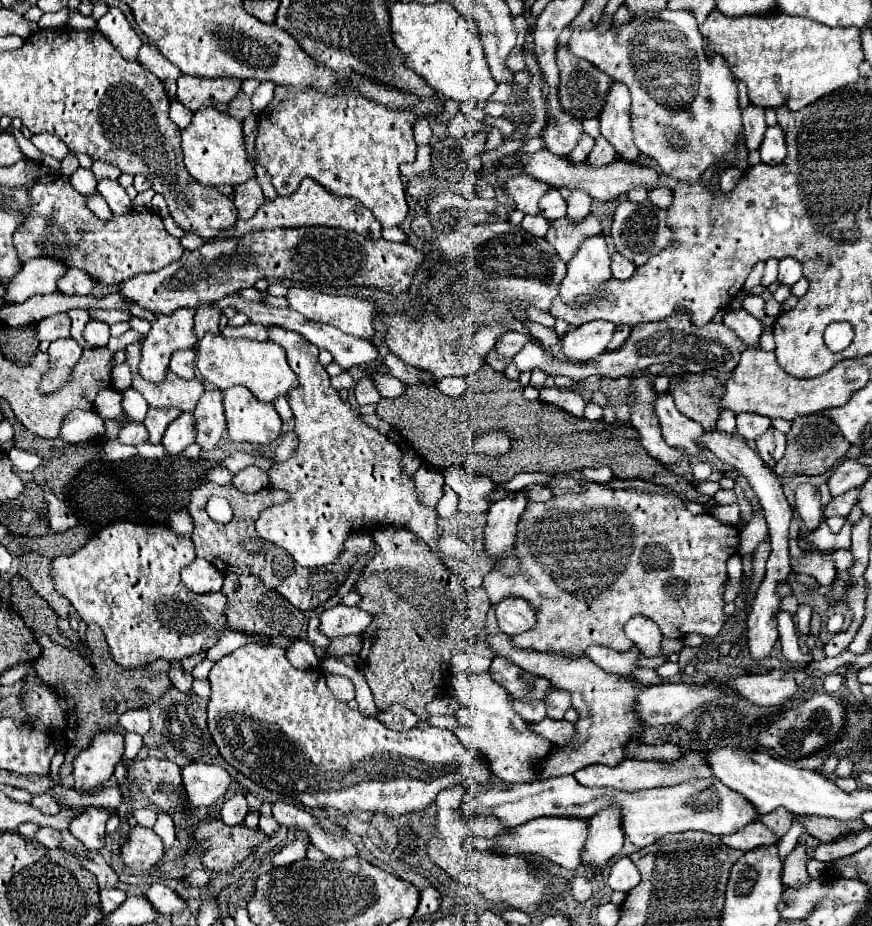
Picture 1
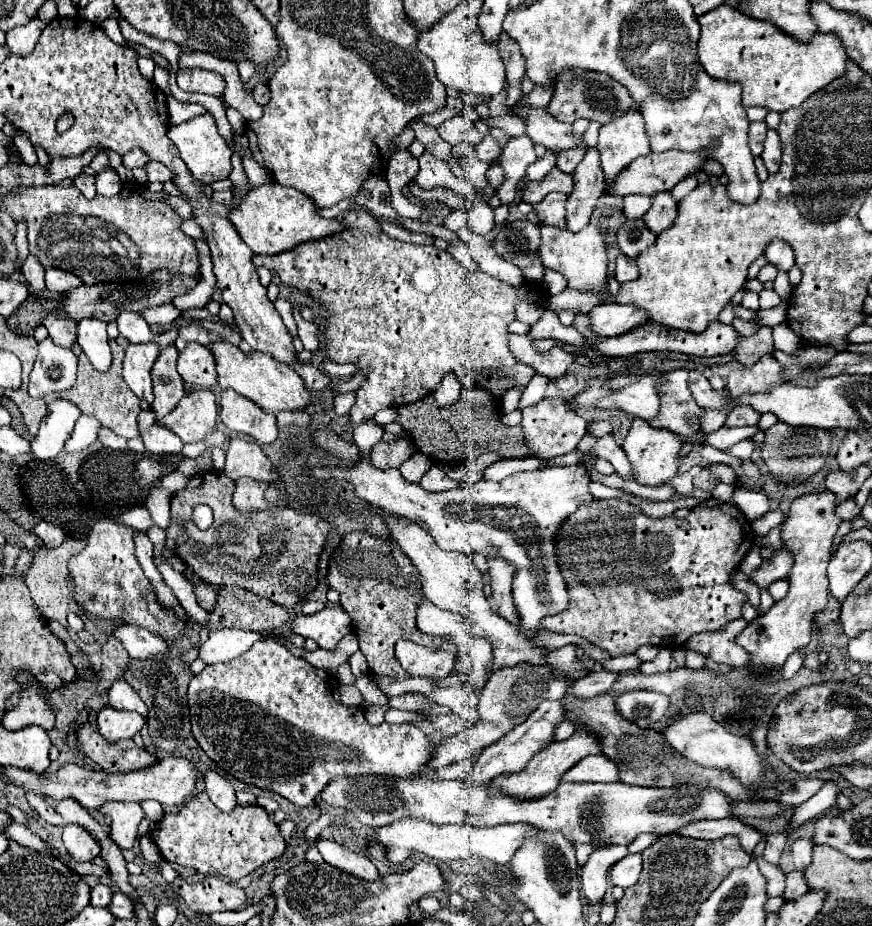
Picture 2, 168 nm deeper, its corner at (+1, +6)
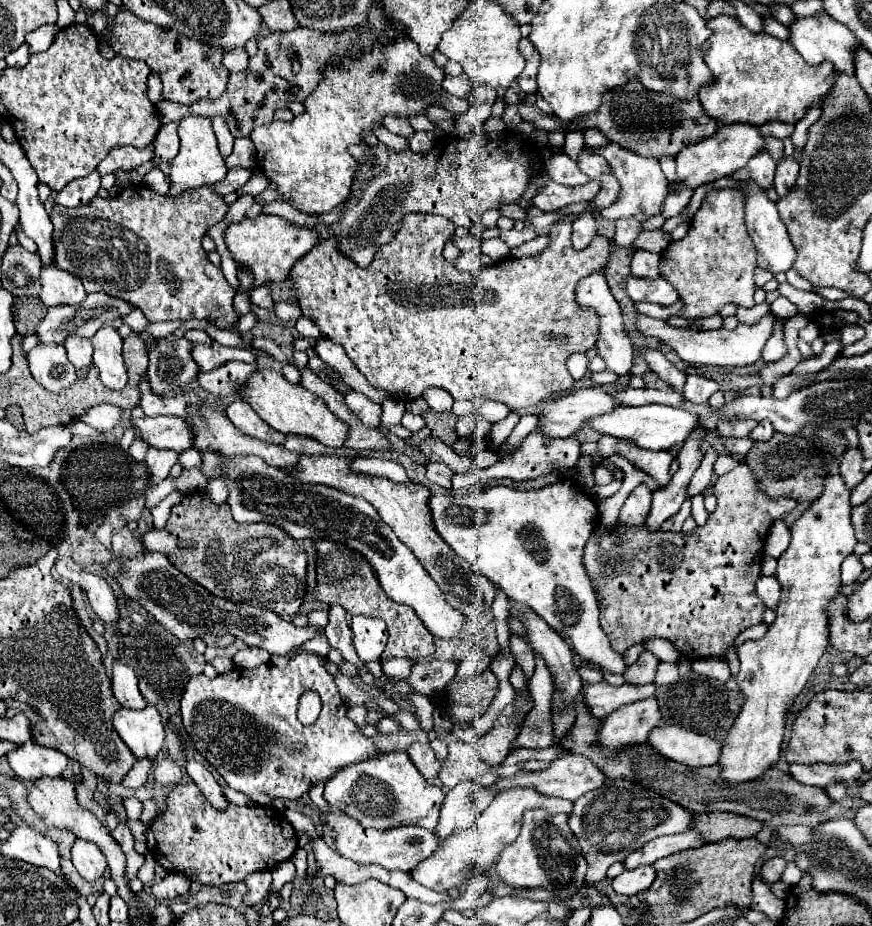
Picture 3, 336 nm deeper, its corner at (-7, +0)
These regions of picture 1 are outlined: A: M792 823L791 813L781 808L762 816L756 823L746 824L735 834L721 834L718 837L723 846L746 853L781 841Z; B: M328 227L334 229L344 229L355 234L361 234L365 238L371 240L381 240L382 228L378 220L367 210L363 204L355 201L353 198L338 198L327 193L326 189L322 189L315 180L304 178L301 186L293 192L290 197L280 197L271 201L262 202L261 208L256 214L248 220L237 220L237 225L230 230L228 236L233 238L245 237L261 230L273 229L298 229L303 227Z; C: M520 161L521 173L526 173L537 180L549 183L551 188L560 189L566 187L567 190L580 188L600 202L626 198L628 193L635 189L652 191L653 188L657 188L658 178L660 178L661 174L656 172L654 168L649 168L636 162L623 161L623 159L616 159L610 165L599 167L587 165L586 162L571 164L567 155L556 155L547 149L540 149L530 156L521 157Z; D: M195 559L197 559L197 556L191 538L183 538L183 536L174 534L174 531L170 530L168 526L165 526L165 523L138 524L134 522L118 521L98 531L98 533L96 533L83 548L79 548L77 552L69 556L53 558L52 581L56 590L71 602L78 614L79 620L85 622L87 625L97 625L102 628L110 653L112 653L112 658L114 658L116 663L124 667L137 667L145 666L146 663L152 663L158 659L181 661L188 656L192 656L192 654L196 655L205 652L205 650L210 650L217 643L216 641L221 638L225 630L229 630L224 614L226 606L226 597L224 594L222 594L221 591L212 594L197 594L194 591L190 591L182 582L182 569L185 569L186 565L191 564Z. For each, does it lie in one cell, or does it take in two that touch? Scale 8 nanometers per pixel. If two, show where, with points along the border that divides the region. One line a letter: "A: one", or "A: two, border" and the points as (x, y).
A: two, border (760, 821), (770, 830), (776, 841)
B: one
C: one
D: one

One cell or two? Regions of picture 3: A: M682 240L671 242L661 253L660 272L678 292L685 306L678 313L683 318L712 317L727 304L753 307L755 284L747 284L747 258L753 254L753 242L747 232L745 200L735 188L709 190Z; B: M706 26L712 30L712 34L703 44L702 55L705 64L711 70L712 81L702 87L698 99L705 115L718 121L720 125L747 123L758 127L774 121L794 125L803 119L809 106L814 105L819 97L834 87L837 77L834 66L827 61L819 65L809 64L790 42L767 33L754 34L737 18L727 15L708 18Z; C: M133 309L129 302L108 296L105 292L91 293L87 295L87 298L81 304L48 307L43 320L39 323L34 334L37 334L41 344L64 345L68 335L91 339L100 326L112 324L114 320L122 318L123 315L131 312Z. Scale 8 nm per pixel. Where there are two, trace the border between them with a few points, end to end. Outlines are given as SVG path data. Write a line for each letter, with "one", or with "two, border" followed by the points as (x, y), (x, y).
A: one
B: one
C: one

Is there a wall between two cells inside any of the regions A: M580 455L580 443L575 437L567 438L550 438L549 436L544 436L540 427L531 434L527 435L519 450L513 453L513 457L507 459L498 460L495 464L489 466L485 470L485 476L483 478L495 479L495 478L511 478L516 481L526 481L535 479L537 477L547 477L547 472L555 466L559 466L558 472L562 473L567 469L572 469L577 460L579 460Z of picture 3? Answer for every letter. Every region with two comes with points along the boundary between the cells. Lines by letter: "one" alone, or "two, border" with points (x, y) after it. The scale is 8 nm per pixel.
A: one

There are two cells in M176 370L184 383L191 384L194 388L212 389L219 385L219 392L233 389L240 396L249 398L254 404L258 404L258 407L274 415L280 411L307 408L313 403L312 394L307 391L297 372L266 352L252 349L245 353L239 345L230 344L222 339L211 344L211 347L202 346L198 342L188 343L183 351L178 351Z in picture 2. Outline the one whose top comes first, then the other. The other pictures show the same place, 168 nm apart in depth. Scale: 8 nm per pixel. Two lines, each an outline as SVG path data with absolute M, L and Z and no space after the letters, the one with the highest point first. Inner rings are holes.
M222 339L211 344L209 350L215 359L219 392L233 389L240 396L249 398L254 404L258 404L258 407L274 415L280 411L297 411L307 408L313 403L312 394L307 391L301 376L274 359L272 355L254 349L245 353L239 345L230 344Z
M198 342L186 345L183 351L178 351L176 370L184 383L192 387L212 389L217 385L217 372L213 353L208 346Z

